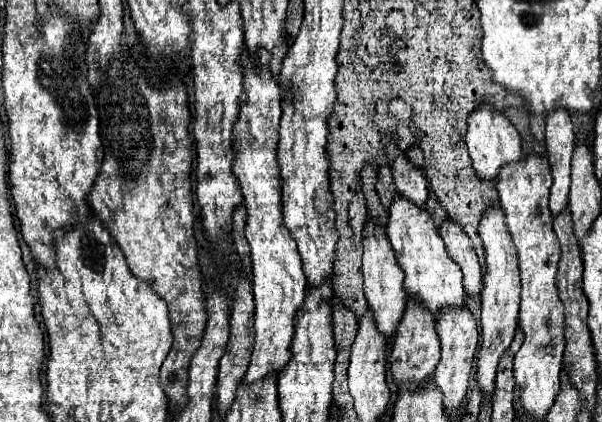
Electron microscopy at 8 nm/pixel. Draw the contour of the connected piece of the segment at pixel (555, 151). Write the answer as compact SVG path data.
M555 109L547 115L547 131L545 131L547 155L553 171L553 187L549 209L553 215L559 215L569 201L569 183L571 183L571 155L575 145L575 131L567 109Z

